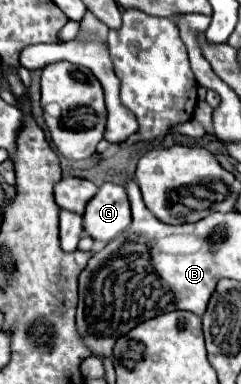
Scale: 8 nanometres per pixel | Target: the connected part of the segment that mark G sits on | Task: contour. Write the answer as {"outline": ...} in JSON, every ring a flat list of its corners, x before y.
{"outline":[[106,182,98,194,88,202,84,212,84,230,94,240,108,244,132,224,132,212,126,188,122,184]]}

